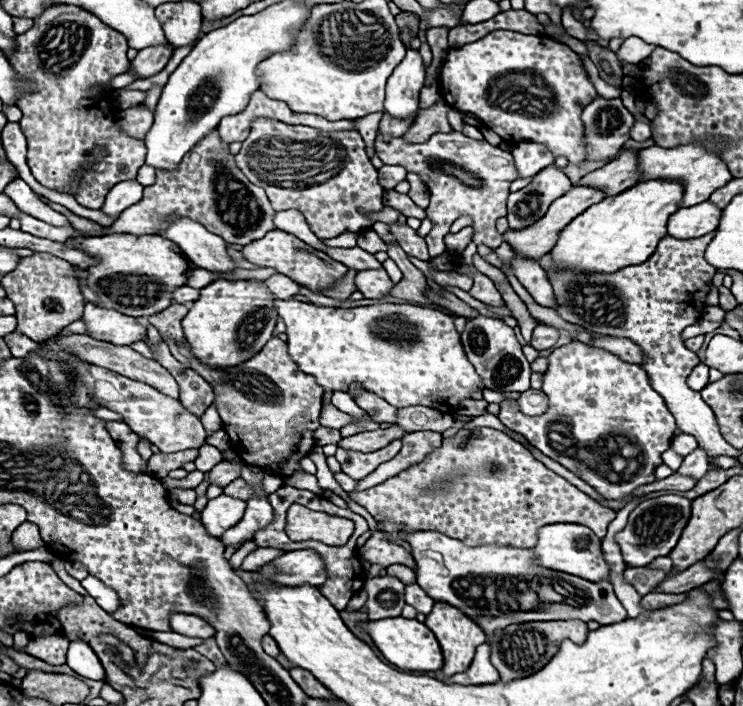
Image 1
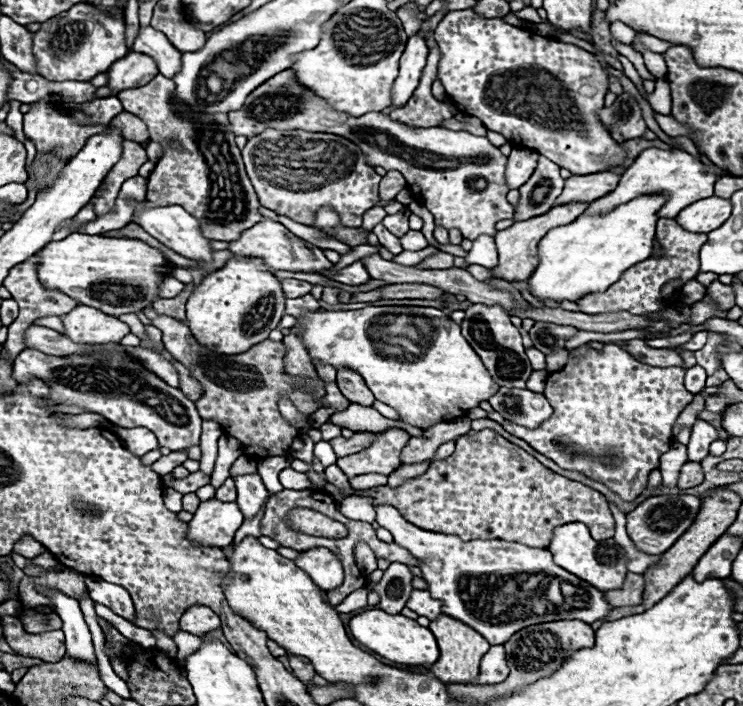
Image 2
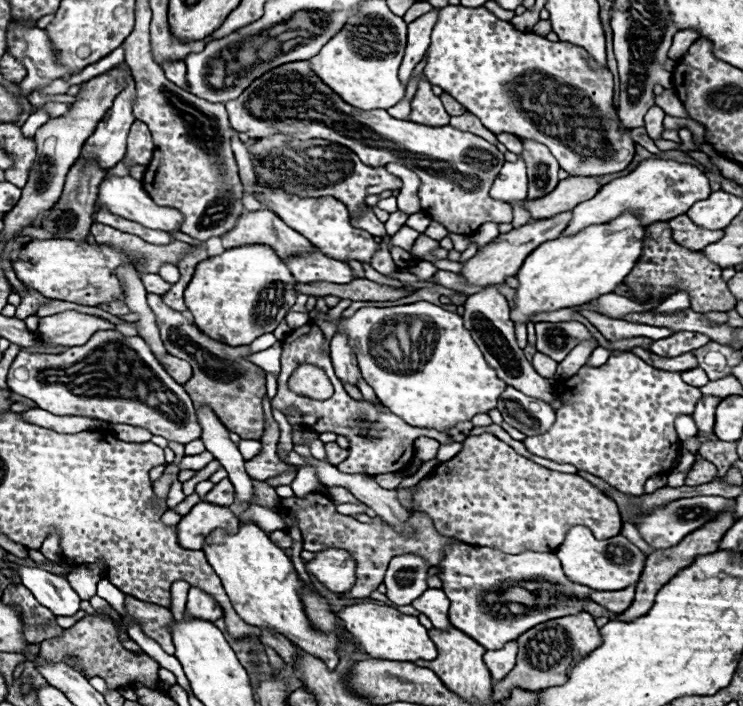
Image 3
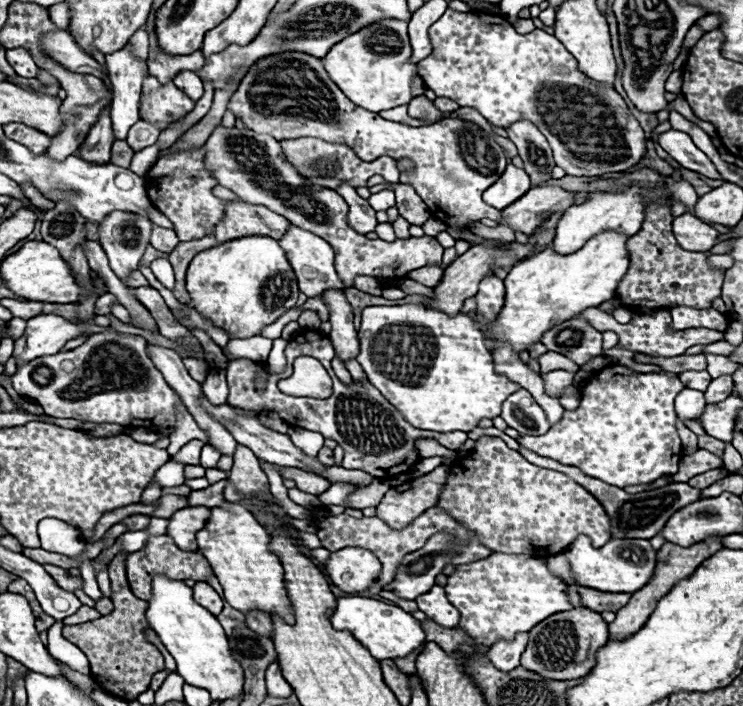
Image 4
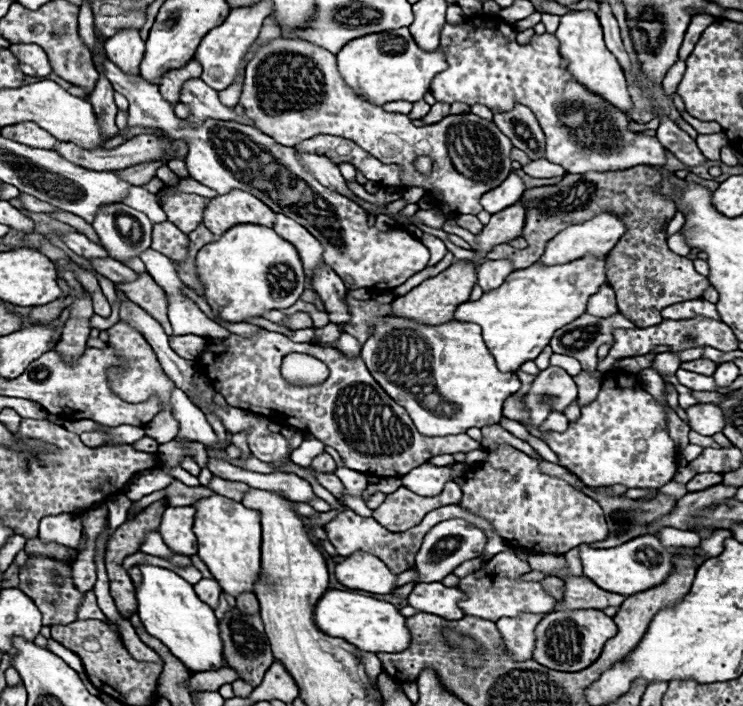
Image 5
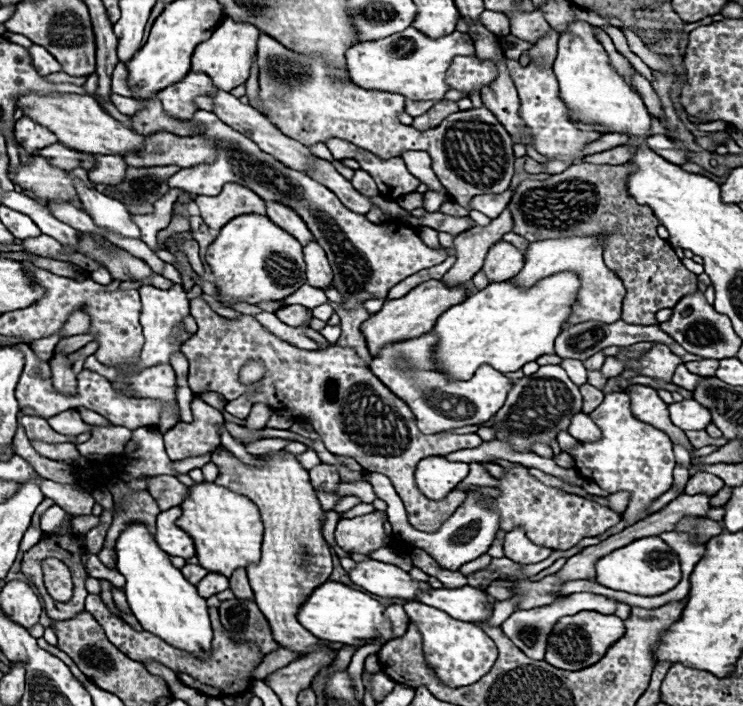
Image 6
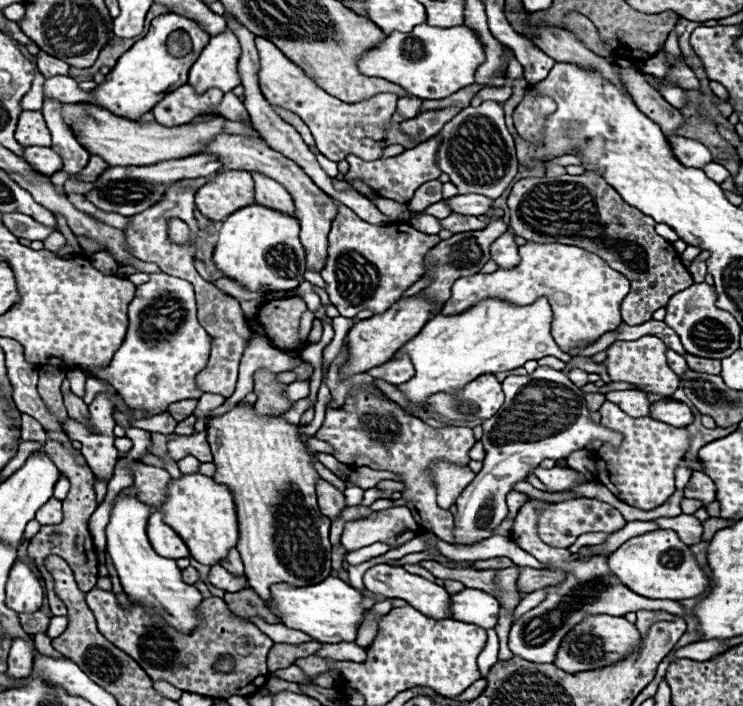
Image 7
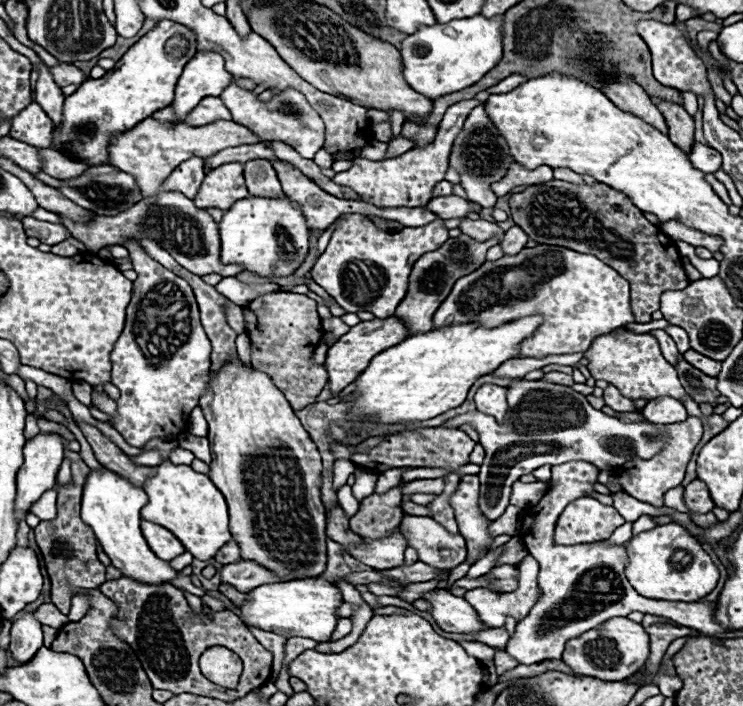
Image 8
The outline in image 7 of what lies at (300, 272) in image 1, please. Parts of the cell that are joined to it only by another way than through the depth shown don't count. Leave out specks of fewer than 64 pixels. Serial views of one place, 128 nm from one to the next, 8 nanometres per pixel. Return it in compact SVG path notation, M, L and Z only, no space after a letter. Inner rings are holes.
M222 170L196 192L196 208L216 222L228 218L232 210L248 206L248 202L254 202L254 190L246 170Z

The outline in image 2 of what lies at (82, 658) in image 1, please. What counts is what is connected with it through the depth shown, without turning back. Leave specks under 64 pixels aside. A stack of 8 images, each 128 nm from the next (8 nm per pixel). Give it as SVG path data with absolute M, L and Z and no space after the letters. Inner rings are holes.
M42 590L44 596L50 598L54 612L62 618L64 634L66 634L66 654L74 658L84 658L86 662L94 662L94 646L90 638L90 630L84 622L84 614L76 598L66 596L60 590Z

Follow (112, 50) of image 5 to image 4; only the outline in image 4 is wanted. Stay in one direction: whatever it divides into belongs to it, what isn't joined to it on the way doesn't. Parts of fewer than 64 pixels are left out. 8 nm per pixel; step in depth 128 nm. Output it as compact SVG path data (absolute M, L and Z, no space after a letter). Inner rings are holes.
M130 46L106 54L106 66L114 86L112 98L112 128L116 140L126 140L132 124L140 120L138 100L142 94L142 84L146 80L146 62L132 54Z

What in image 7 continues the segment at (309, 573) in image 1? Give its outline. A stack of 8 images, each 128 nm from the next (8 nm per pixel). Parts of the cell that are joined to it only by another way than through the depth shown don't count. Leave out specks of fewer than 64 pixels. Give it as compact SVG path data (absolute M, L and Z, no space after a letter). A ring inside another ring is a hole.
M376 564L372 566L370 570L366 570L364 574L364 586L374 592L374 594L380 594L384 598L402 598L406 600L408 604L412 604L416 610L420 610L422 614L434 618L434 620L446 620L446 618L452 618L452 612L450 612L450 594L434 584L434 582L428 582L416 574L410 574L406 572L404 568L394 568L394 566L388 566L388 564Z

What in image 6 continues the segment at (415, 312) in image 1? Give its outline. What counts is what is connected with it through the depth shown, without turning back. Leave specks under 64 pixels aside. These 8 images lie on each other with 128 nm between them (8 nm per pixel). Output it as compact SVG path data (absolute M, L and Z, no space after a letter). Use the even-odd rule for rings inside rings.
M424 334L420 338L412 338L408 342L398 342L394 346L384 346L376 358L370 362L370 370L380 378L398 398L402 398L418 420L418 428L424 434L436 434L450 428L474 426L488 422L498 408L504 404L506 394L512 386L504 374L492 370L492 366L480 366L470 380L456 382L452 378L440 376L434 360L432 348L436 344L434 334Z

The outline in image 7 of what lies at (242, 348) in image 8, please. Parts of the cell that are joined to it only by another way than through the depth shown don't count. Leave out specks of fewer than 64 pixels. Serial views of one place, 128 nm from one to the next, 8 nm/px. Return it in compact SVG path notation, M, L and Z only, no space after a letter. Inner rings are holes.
M252 334L252 340L248 342L248 346L244 348L242 360L240 360L238 381L236 389L230 398L227 398L225 403L212 410L209 416L216 416L227 412L240 402L248 392L254 389L254 372L258 368L268 368L272 372L285 372L294 369L300 359L293 359L287 354L282 354L281 351L271 346L269 340L260 336L260 334Z

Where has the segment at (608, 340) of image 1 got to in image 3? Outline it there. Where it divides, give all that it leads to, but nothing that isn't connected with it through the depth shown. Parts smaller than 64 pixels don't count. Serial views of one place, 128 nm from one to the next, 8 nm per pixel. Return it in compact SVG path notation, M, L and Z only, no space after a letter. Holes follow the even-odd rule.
M640 346L632 348L630 352L636 354L638 358L642 358L644 362L648 362L650 366L656 366L656 368L660 368L660 370L684 372L684 370L692 370L692 368L698 366L698 360L696 360L696 356L694 356L692 352L688 352L688 354L680 354L680 356L676 356L676 358L656 356L656 354L652 354L650 350L644 350L644 348L640 348Z

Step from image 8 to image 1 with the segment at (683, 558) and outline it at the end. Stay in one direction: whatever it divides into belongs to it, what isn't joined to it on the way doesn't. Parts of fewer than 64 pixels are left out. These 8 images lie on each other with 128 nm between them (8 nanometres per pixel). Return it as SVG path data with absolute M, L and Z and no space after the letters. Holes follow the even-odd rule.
M578 524L544 526L538 532L538 544L532 550L536 550L538 562L546 568L560 570L560 572L566 572L572 576L580 576L580 578L586 578L590 582L610 580L610 566L604 560L602 540L596 538L596 534L592 530L588 530L586 526L578 526Z

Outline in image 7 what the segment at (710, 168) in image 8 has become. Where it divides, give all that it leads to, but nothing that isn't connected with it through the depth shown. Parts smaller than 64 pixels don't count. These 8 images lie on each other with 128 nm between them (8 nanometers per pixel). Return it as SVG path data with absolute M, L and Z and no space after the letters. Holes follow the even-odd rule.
M674 136L674 138L668 138L668 142L672 142L672 150L674 150L674 154L680 158L680 162L684 166L704 168L706 164L714 162L710 150L704 144L696 142L696 140Z

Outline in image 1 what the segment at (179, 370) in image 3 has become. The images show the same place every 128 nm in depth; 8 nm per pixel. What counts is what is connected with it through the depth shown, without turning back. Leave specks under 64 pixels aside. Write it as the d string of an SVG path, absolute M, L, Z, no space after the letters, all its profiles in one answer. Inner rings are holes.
M70 334L70 336L62 336L62 338L56 338L56 344L64 346L66 352L86 360L86 362L92 362L96 366L102 366L102 368L108 368L108 370L114 370L118 374L124 374L128 378L136 378L140 382L148 382L150 386L156 386L160 392L172 396L172 398L178 398L178 384L176 380L168 374L168 370L164 370L156 360L152 358L146 358L142 356L140 352L132 350L130 346L114 346L110 342L96 342L94 338L86 336L86 334Z

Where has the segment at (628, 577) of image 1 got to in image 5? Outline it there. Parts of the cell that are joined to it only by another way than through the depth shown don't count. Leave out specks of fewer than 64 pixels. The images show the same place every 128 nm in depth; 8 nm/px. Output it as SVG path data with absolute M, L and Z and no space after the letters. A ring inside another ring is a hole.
M568 574L562 580L564 580L564 600L554 604L556 610L582 610L582 608L604 610L608 606L620 606L624 602L622 594L604 592L586 576Z

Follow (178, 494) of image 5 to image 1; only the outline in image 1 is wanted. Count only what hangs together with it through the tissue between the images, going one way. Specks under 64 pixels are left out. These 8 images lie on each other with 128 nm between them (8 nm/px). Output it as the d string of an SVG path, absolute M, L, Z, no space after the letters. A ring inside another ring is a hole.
M238 478L238 480L230 482L230 484L224 488L224 494L232 496L232 498L240 498L240 500L244 500L244 498L248 498L248 494L252 494L252 490L246 486L246 482L244 482L242 478Z

